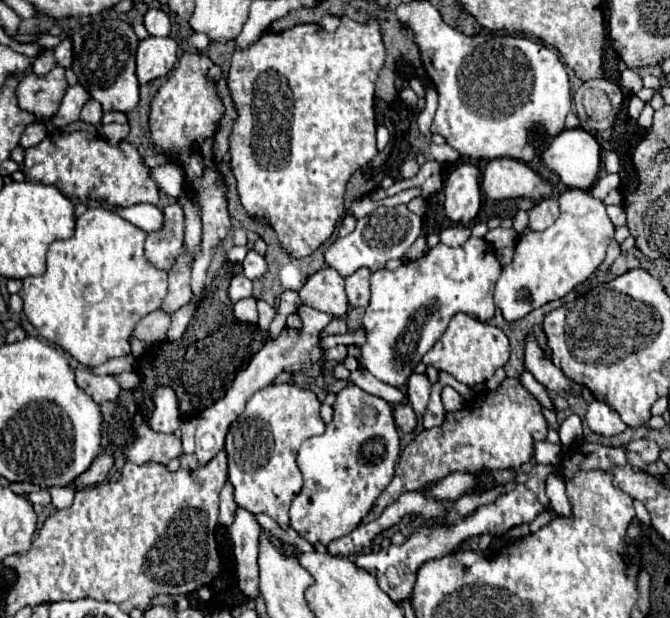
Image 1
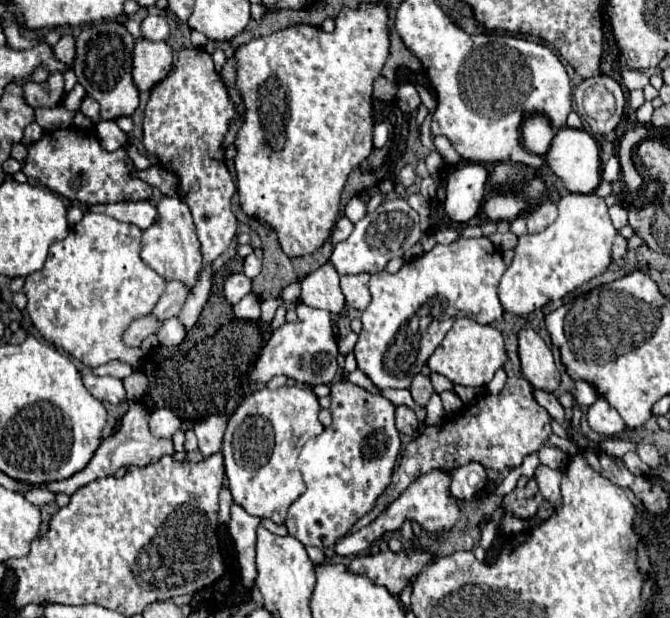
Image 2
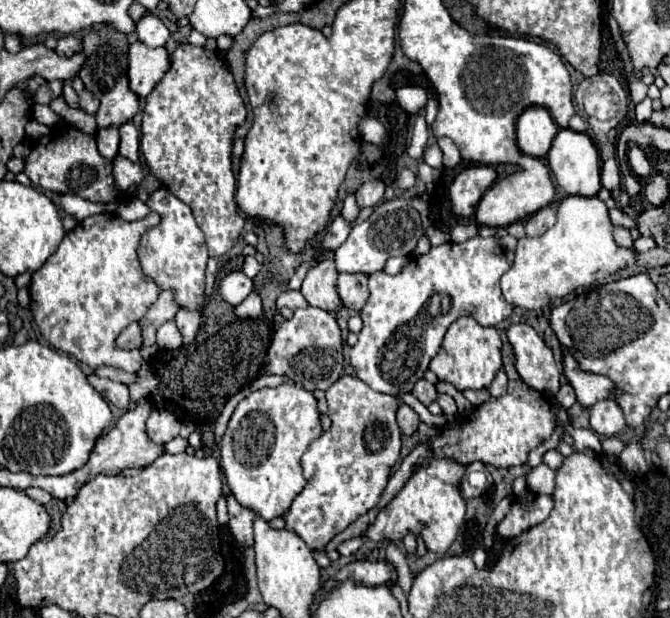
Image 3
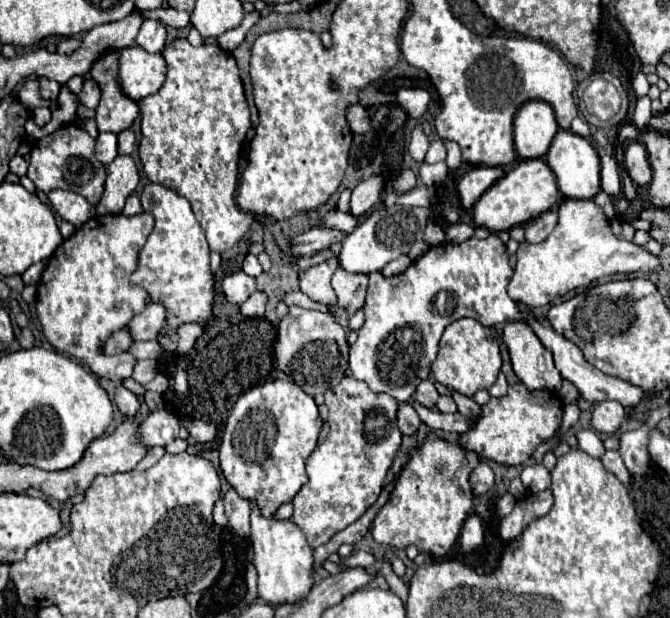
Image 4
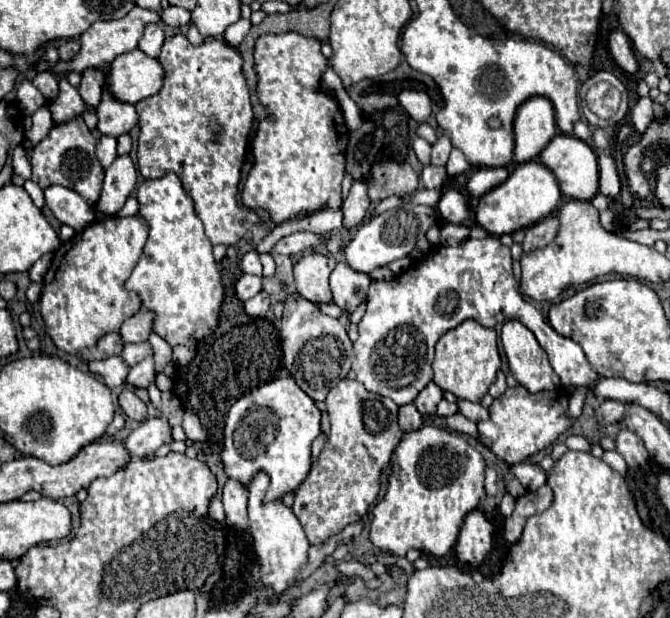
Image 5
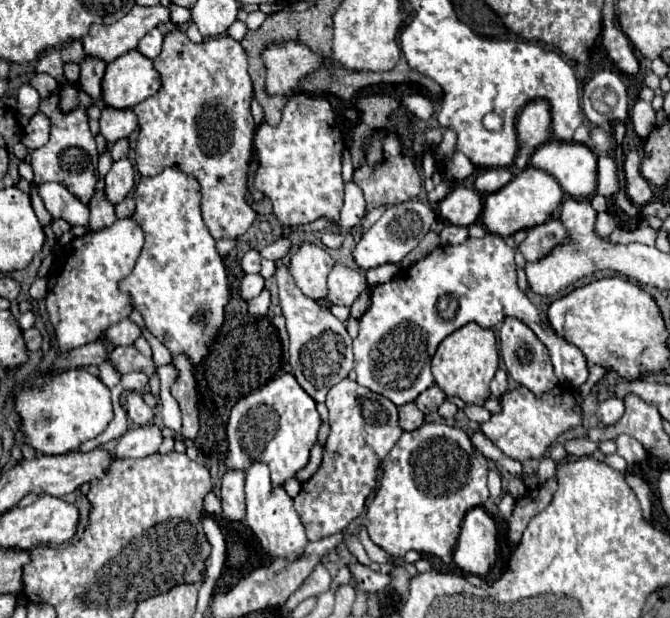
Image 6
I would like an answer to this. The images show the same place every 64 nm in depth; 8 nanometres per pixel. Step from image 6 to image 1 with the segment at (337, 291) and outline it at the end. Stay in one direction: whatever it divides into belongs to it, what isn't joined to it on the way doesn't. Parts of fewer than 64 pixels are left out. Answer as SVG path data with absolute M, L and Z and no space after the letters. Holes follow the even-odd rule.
M360 268L346 278L346 294L352 306L368 306L370 302L370 270Z

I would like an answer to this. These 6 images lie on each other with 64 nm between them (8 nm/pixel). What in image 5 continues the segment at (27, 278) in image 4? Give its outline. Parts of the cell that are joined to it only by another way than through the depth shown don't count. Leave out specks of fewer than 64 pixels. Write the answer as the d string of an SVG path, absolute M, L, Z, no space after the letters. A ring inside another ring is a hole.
M52 253L45 254L30 268L29 278L31 282L43 281L44 274L46 274L52 262L52 257Z

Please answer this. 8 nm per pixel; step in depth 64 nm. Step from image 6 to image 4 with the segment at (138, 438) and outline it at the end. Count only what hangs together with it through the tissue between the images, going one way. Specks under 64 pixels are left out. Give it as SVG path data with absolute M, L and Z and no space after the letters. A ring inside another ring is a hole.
M154 410L150 412L140 428L140 442L146 448L154 446L168 446L172 440L178 438L180 422L166 410Z

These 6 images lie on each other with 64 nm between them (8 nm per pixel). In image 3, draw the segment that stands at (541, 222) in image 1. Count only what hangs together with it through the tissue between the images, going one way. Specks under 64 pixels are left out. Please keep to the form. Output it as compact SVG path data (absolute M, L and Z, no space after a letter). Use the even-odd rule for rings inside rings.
M548 204L540 208L536 214L532 214L524 224L526 224L526 234L528 236L540 236L544 234L552 224L556 222L556 206Z

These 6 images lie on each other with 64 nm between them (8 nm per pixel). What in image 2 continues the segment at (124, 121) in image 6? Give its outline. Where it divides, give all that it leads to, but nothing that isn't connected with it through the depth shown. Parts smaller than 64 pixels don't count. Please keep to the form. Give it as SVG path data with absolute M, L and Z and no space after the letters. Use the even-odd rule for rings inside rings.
M116 20L90 22L82 26L76 36L76 58L72 70L78 82L86 88L86 94L100 104L102 120L112 120L118 116L132 116L138 108L138 90L132 80L132 50L134 38L128 34L126 26Z

